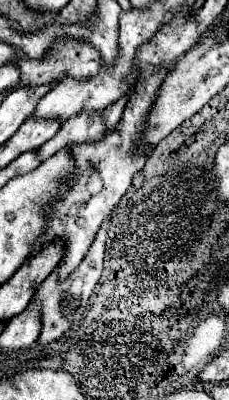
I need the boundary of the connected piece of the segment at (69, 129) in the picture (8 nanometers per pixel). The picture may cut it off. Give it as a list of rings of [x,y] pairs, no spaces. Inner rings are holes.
[[[86,113],[62,123],[60,131],[46,141],[46,145],[42,145],[42,149],[36,151],[40,161],[46,161],[50,157],[54,157],[54,153],[66,149],[66,147],[74,147],[74,145],[82,145],[86,141],[98,141],[98,137],[102,137],[102,117],[100,113],[94,117],[88,117]]]

